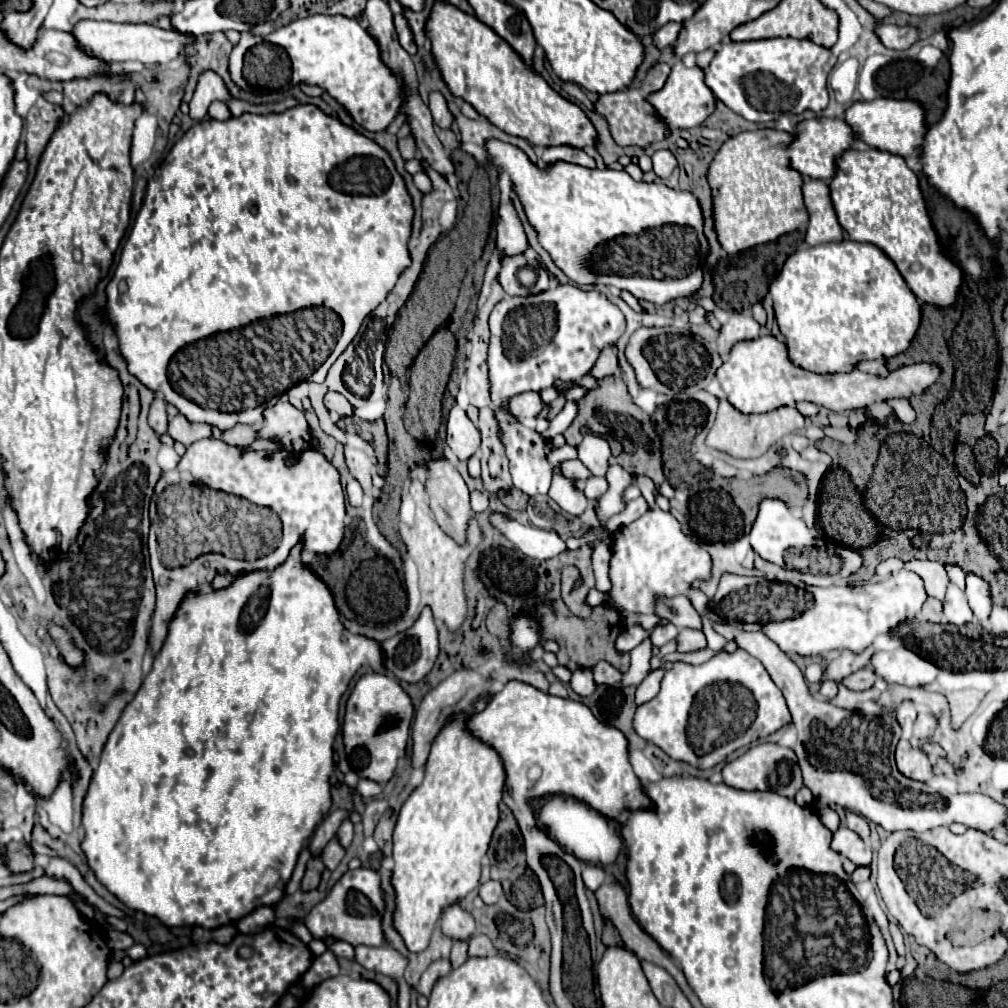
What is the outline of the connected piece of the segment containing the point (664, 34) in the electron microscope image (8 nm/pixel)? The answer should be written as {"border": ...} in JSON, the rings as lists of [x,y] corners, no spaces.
{"border":[[[665,24],[665,28],[659,28],[655,34],[653,34],[653,44],[657,48],[665,48],[665,46],[671,46],[673,40],[677,38],[677,32],[681,30],[681,24]]]}

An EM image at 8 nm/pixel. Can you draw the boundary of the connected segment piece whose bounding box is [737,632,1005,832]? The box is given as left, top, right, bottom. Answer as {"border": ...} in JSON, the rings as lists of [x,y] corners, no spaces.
{"border":[[[739,632],[737,646],[755,656],[783,692],[793,716],[793,724],[799,732],[793,750],[803,774],[803,784],[813,792],[815,798],[843,806],[847,812],[855,812],[891,832],[925,832],[929,828],[943,824],[949,826],[953,822],[963,822],[965,826],[981,832],[989,832],[997,826],[1003,828],[1005,808],[989,796],[937,792],[933,786],[909,780],[897,770],[893,752],[895,742],[899,740],[897,730],[901,734],[901,726],[897,726],[895,716],[883,714],[865,718],[859,712],[849,712],[825,700],[811,698],[801,670],[763,632]]]}

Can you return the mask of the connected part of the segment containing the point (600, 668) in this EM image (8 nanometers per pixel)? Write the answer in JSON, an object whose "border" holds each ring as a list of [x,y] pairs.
{"border":[[[599,662],[595,668],[593,668],[593,674],[595,674],[595,684],[615,684],[615,682],[621,682],[621,678],[623,678],[623,674],[617,670],[617,668],[613,668],[611,664],[607,664],[607,662]]]}

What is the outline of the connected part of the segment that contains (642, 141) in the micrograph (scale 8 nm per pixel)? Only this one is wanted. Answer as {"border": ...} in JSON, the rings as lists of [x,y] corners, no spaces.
{"border":[[[655,64],[647,72],[647,76],[645,76],[645,80],[641,82],[639,88],[621,90],[621,92],[613,92],[613,94],[603,94],[595,102],[597,112],[607,118],[611,134],[613,134],[613,138],[619,146],[631,146],[631,144],[649,146],[651,142],[657,142],[657,140],[663,140],[665,136],[669,136],[669,128],[665,128],[665,124],[661,124],[661,120],[657,120],[657,116],[653,116],[653,108],[649,108],[649,104],[645,104],[645,96],[649,92],[655,92],[657,88],[663,88],[663,84],[669,76],[669,70],[671,70],[669,64]]]}

